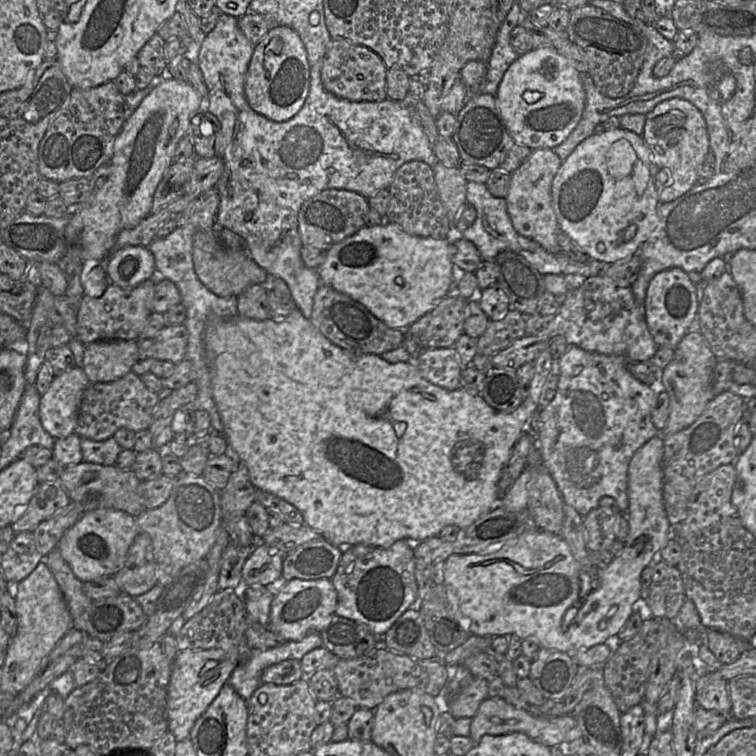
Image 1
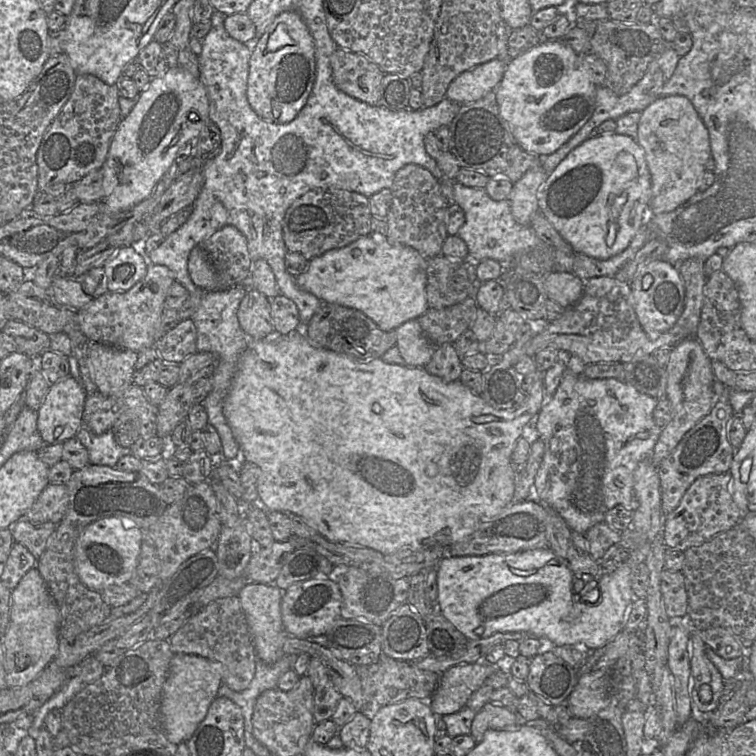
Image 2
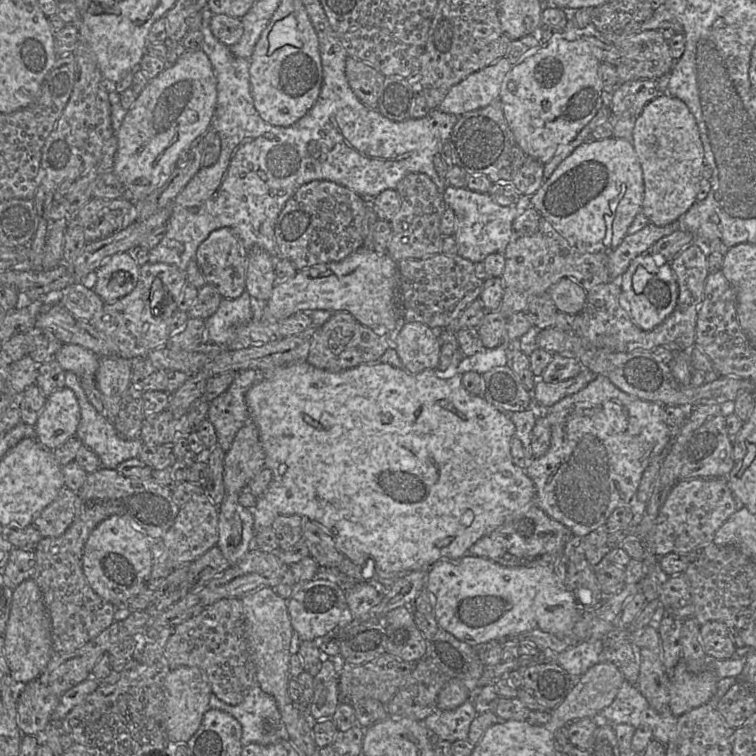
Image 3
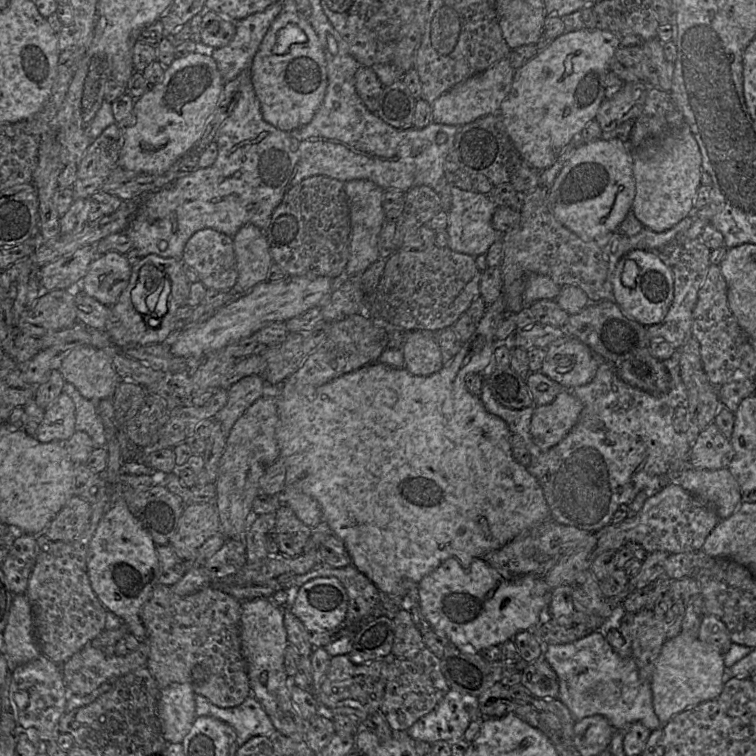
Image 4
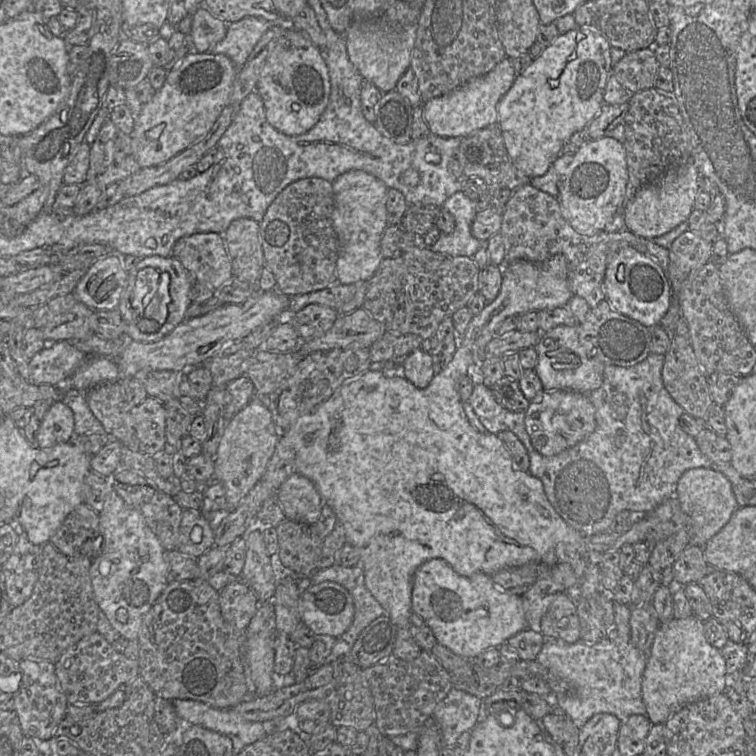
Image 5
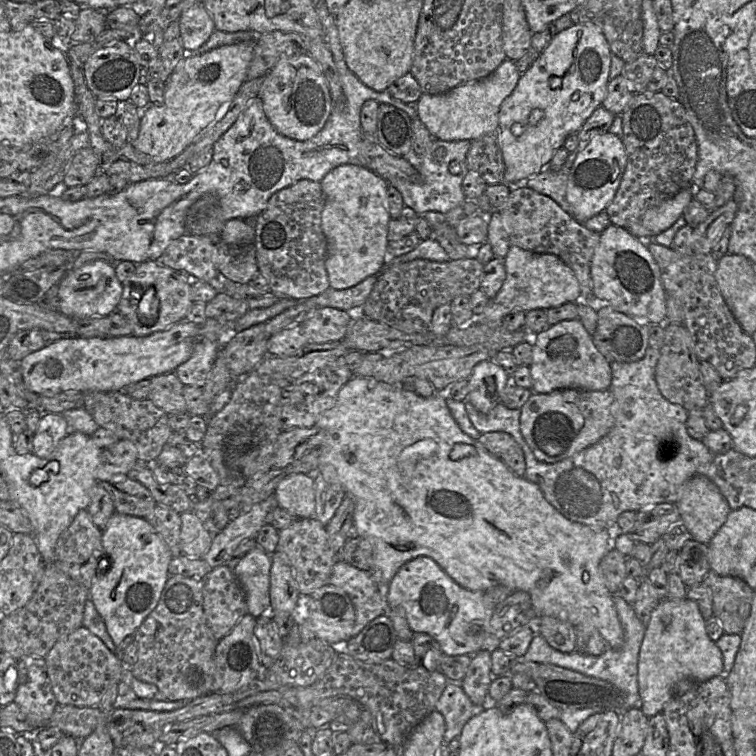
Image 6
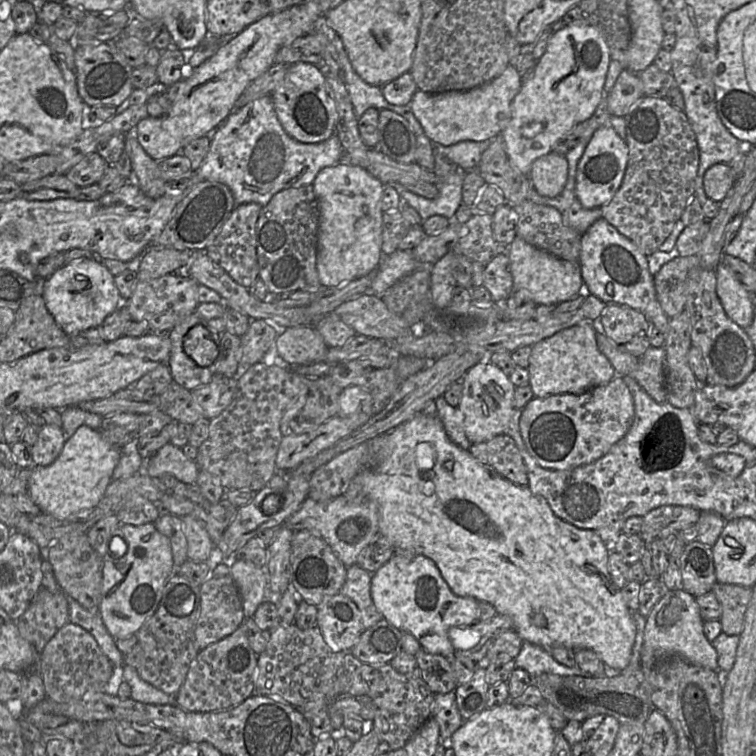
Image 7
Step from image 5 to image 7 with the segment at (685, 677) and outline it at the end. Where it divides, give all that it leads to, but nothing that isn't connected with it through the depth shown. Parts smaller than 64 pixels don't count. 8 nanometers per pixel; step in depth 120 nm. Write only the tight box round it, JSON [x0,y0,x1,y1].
[641,589,718,671]

